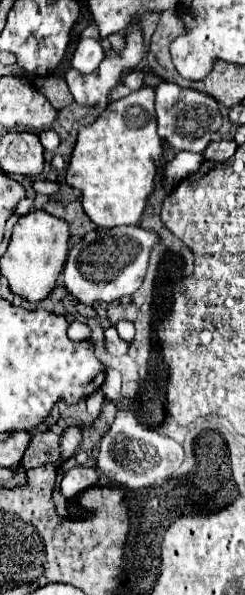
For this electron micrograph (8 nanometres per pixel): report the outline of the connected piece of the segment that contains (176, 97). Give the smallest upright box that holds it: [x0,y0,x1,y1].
[155,81,223,153]

